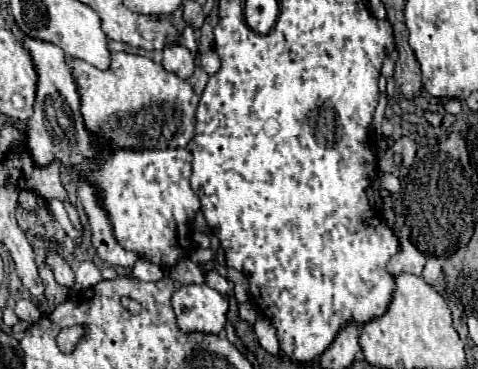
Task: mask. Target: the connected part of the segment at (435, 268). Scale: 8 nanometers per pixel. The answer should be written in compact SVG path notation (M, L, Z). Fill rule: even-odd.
M430 257L424 271L422 271L422 279L428 283L428 285L434 285L436 279L442 275L442 261L436 259L436 257Z

